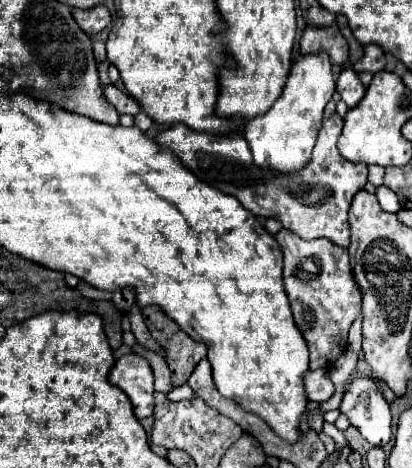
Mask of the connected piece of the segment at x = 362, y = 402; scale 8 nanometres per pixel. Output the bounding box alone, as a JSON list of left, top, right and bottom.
[338,371,392,447]

